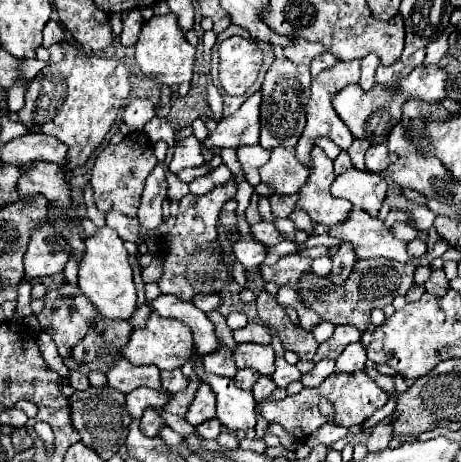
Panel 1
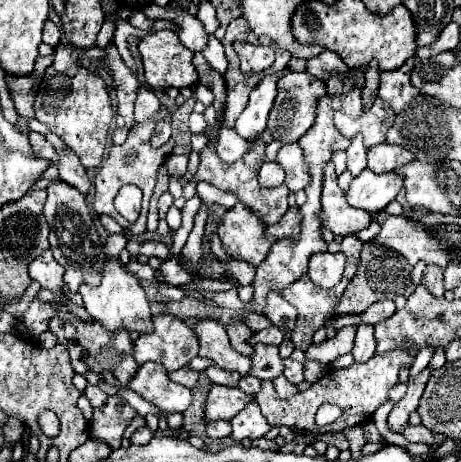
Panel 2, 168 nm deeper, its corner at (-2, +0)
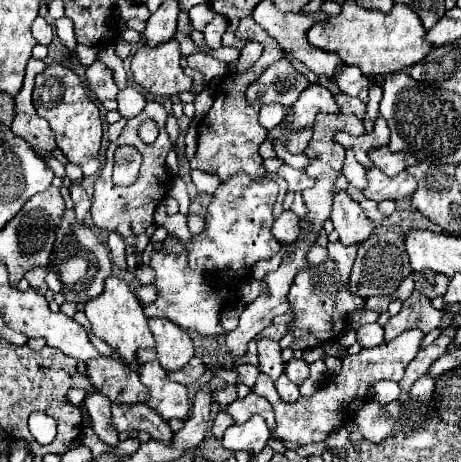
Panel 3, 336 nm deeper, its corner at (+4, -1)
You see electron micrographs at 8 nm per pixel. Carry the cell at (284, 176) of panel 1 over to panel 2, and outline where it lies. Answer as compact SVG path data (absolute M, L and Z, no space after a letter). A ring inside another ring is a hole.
M283 144L277 154L277 164L285 170L285 184L291 192L299 192L309 184L309 166L299 144Z

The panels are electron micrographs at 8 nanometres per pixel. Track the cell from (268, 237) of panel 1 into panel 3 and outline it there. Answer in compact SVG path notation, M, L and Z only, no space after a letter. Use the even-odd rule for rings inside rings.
M283 211L273 225L273 235L279 243L293 243L299 237L299 217L293 211Z

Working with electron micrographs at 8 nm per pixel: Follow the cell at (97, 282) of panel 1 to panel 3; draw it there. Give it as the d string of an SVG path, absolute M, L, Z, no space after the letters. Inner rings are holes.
M109 277L109 281L105 281L105 291L101 293L101 297L95 297L93 301L85 303L85 315L91 321L93 335L111 345L127 365L137 363L137 349L155 347L155 339L149 331L141 301L135 297L133 289L117 277Z

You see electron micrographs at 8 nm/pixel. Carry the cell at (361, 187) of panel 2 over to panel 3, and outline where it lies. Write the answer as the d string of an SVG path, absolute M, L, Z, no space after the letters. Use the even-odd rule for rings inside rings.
M373 167L367 171L367 181L369 185L363 195L377 203L383 199L409 199L417 189L417 181L407 171L399 173L397 177L387 177L381 169Z

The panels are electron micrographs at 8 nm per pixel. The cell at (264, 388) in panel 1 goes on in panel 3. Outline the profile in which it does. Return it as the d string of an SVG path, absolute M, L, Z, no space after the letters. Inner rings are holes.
M285 373L275 381L275 387L277 387L279 397L281 397L283 401L287 401L287 403L297 401L297 397L299 397L299 387L297 387L293 381L289 381L289 377L287 377Z

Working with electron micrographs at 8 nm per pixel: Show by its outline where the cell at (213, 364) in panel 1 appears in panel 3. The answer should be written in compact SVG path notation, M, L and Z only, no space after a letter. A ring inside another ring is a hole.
M227 385L225 389L217 391L213 397L215 397L219 409L225 409L225 407L229 407L237 399L237 389L235 389L235 385Z

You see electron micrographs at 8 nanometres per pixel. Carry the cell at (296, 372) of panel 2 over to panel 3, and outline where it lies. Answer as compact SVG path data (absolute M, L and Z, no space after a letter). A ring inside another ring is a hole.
M291 359L285 367L285 373L293 383L301 385L309 377L309 365L303 359Z

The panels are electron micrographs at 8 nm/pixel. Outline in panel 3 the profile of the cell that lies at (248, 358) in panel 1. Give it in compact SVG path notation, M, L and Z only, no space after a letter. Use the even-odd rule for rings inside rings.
M259 339L257 347L259 347L259 369L267 373L273 381L277 381L285 369L279 343L273 339Z

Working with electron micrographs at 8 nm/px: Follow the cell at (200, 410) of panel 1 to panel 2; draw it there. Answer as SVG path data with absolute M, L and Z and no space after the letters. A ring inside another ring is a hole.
M211 384L205 400L205 422L231 420L239 410L243 410L247 400L253 400L253 396L247 396L239 388Z

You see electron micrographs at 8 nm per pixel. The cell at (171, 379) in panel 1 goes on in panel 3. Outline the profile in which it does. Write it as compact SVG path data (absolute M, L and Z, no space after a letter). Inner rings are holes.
M193 357L183 369L171 371L169 373L169 379L171 381L177 381L177 383L183 383L183 385L189 385L189 383L195 383L205 371L207 371L207 367L203 365L201 357Z

